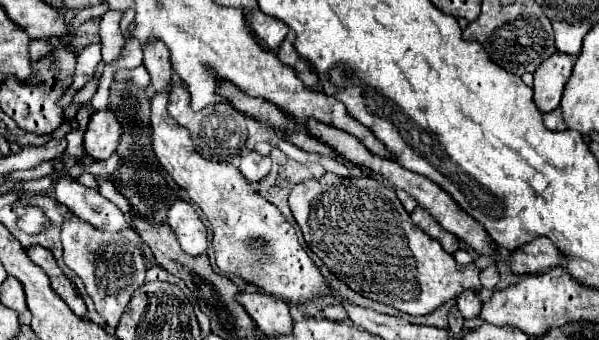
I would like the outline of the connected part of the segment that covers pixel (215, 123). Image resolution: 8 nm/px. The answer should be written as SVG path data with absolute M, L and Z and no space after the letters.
M176 82L170 90L170 102L168 102L168 112L170 116L182 124L184 128L190 130L190 138L194 142L194 148L200 156L212 162L232 162L240 152L246 148L246 118L234 110L230 104L212 104L202 108L200 112L194 112L190 108L190 92L186 90L186 84Z

